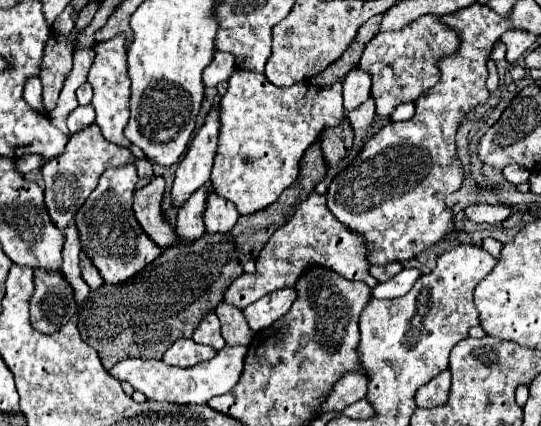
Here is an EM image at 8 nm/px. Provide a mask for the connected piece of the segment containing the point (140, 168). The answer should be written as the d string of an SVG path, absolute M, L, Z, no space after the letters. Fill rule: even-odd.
M143 158L143 160L137 160L137 162L135 162L135 168L137 168L137 172L139 172L137 188L143 188L143 186L153 178L153 164L147 162L147 158Z

